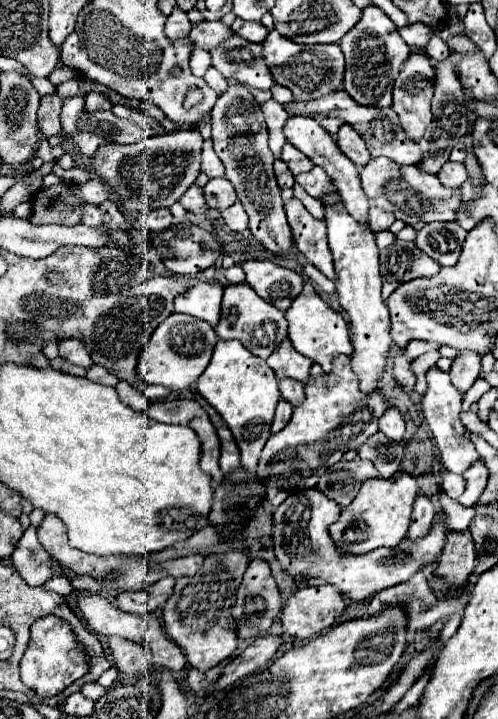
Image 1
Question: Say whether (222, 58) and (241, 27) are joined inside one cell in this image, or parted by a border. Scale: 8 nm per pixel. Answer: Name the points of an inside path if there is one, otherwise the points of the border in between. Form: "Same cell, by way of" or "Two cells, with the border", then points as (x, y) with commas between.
Two cells, with the border (236, 34), (240, 35), (243, 39), (246, 39), (247, 41), (256, 44), (263, 44)

